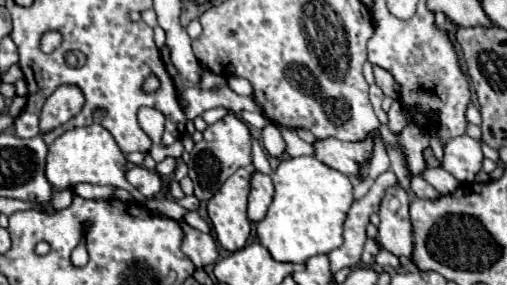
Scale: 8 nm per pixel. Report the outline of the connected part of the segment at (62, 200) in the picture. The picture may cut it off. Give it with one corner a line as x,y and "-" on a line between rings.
68,188
64,191
60,191
54,194
52,199
52,205
54,209
61,210
71,205
75,196
73,188

